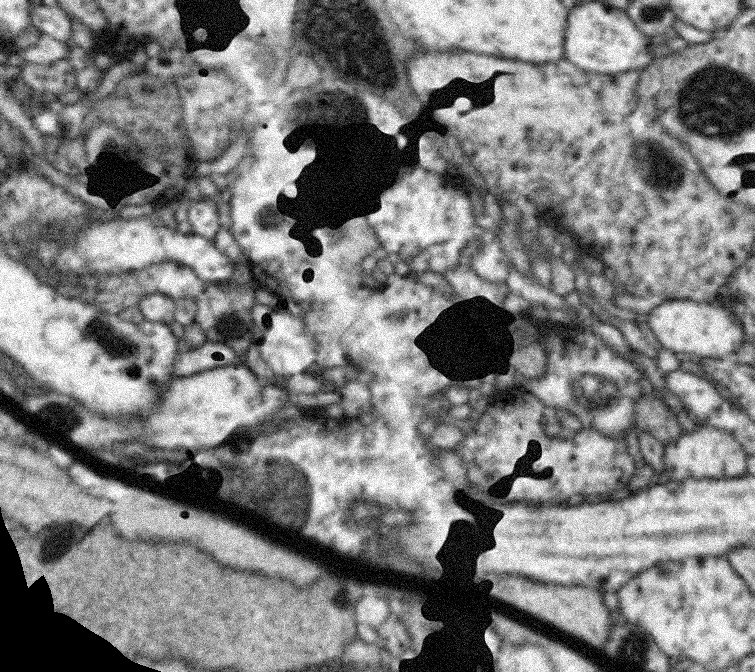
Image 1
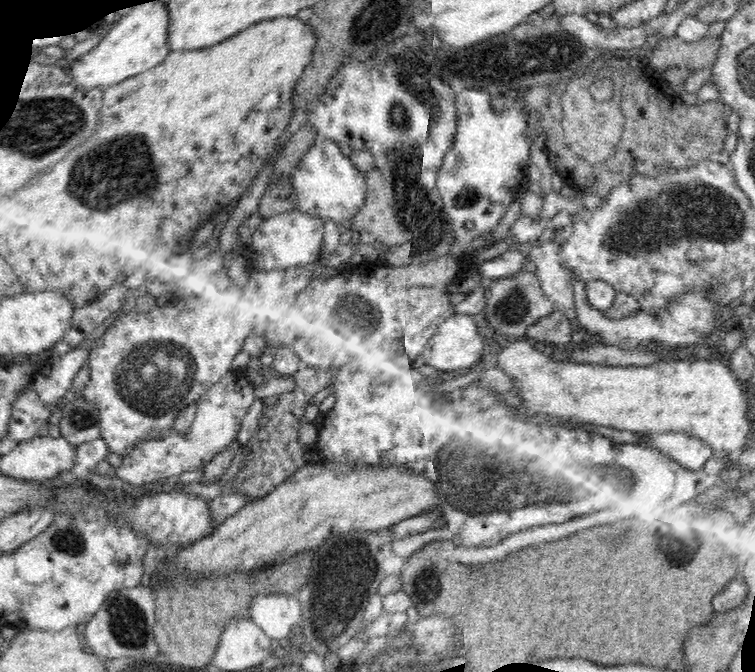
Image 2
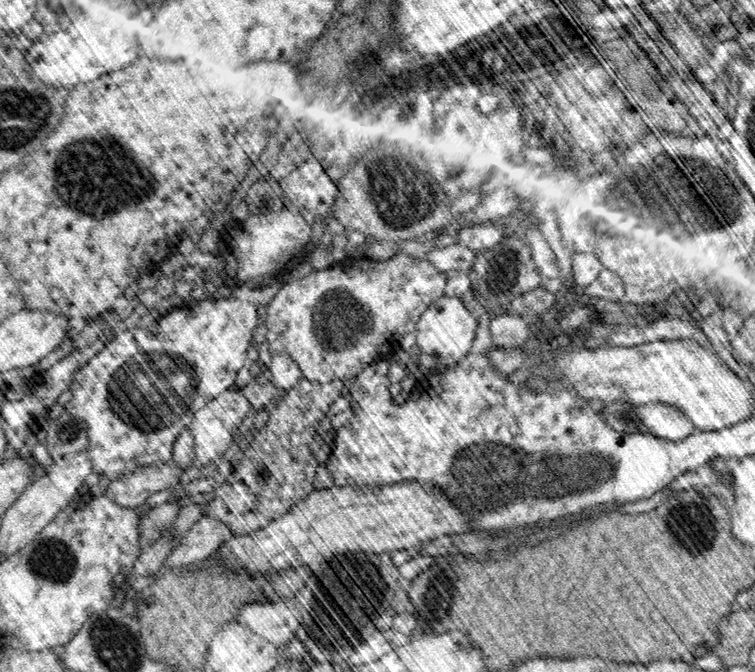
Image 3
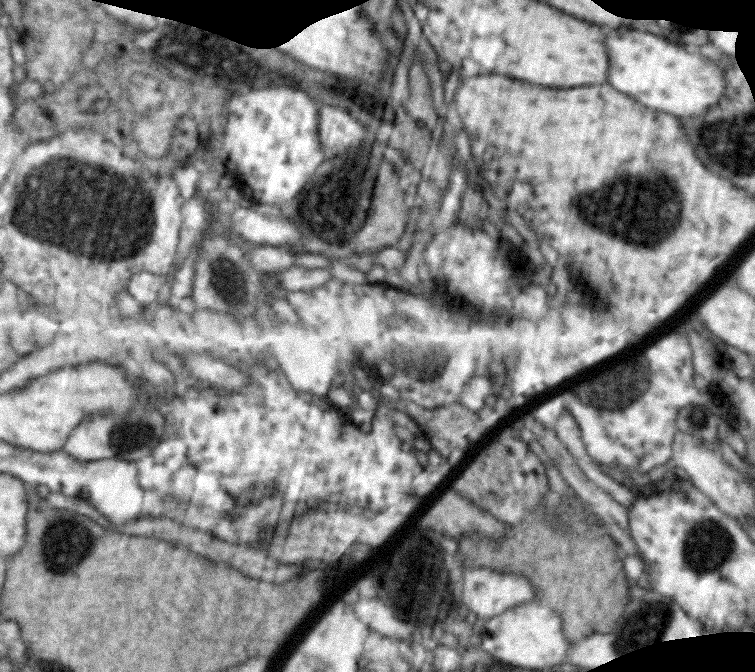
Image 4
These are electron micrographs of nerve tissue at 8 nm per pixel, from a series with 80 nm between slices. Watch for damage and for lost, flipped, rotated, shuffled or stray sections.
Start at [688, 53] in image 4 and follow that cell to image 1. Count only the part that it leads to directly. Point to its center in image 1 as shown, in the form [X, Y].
[599, 39]

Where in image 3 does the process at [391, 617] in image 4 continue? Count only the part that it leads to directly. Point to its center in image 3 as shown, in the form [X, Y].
[378, 643]

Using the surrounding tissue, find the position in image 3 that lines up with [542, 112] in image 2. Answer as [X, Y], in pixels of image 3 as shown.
[538, 102]

